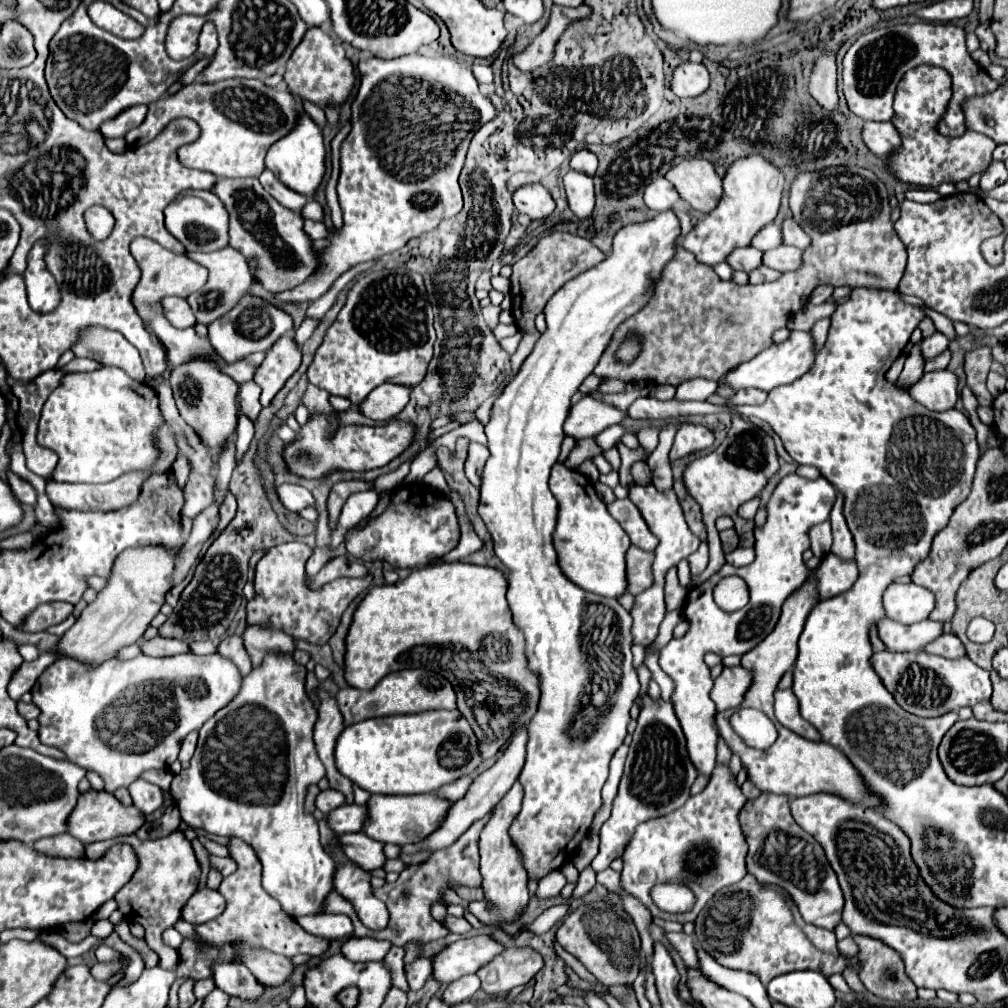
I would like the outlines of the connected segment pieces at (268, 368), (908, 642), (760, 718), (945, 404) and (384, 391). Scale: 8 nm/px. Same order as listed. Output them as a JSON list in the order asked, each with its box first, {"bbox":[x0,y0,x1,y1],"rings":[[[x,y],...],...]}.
[{"bbox":[256,336,300,406],"rings":[[[282,336],[272,350],[266,352],[266,358],[262,366],[256,370],[256,384],[262,388],[260,402],[262,406],[268,406],[274,394],[284,386],[284,382],[298,370],[300,366],[300,348],[290,336]]]},{"bbox":[878,618,944,652],"rings":[[[882,618],[878,622],[878,634],[892,652],[918,652],[924,650],[924,646],[928,646],[936,638],[940,638],[944,632],[942,632],[942,624],[932,620],[904,626],[896,620]]]},{"bbox":[730,708,776,750],"rings":[[[742,708],[737,710],[731,716],[730,722],[734,730],[752,748],[766,750],[776,740],[776,726],[774,726],[774,722],[756,709]]]},{"bbox":[910,370,958,410],"rings":[[[936,370],[936,372],[926,372],[912,388],[910,396],[926,406],[928,410],[950,410],[954,408],[958,400],[958,378],[950,370]]]},{"bbox":[360,382,410,422],"rings":[[[386,382],[368,394],[364,404],[360,404],[360,412],[378,422],[390,420],[404,410],[404,406],[408,404],[408,394],[410,388]]]}]

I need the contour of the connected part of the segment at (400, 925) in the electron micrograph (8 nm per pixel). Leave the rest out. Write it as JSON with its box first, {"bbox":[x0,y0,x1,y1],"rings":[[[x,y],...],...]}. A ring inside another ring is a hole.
{"bbox":[324,816,488,946],"rings":[[[484,816],[482,820],[476,820],[452,846],[436,850],[430,860],[422,862],[422,864],[414,864],[408,866],[404,872],[400,872],[396,882],[386,882],[382,888],[376,888],[376,896],[380,900],[384,900],[384,904],[388,906],[390,912],[390,920],[388,926],[384,930],[370,930],[366,926],[362,926],[360,918],[356,916],[352,904],[348,904],[340,894],[332,892],[326,896],[324,900],[324,912],[326,914],[346,914],[352,924],[354,924],[354,932],[356,936],[372,936],[372,938],[380,938],[380,940],[392,940],[394,946],[402,946],[410,940],[422,940],[422,942],[430,942],[430,940],[438,940],[444,938],[448,934],[446,928],[442,928],[440,922],[436,922],[430,914],[430,906],[432,902],[440,902],[440,890],[442,888],[454,888],[454,884],[460,886],[480,886],[482,884],[482,874],[480,874],[480,854],[478,854],[478,836],[484,828],[484,824],[488,822],[488,816]]]}

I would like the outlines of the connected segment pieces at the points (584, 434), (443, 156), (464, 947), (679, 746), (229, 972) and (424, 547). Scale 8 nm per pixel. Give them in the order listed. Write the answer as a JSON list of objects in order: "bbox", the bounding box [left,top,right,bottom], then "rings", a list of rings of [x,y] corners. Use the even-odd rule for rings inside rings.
[{"bbox":[564,396,624,440],"rings":[[[584,396],[572,406],[564,422],[564,434],[574,440],[598,436],[604,428],[618,424],[624,416],[624,412],[616,412],[612,406],[600,404],[600,400],[592,400],[592,396]]]},{"bbox":[276,42,496,304],"rings":[[[432,42],[421,46],[421,52],[418,48],[416,54],[406,54],[400,58],[384,60],[372,56],[358,62],[360,88],[352,102],[352,132],[340,146],[340,178],[336,186],[344,224],[338,234],[328,234],[328,246],[322,248],[318,256],[318,270],[304,284],[276,294],[276,300],[282,304],[316,302],[322,294],[326,294],[336,278],[352,266],[400,250],[408,244],[408,240],[434,230],[442,220],[452,218],[462,210],[458,176],[464,166],[466,150],[474,132],[496,116],[496,108],[486,96],[480,96],[478,82],[470,68],[460,68],[453,61],[439,58],[438,46],[431,45]]]},{"bbox":[434,934,504,984],"rings":[[[488,934],[458,940],[434,956],[434,976],[436,980],[450,984],[464,974],[476,974],[502,950],[504,946]]]},{"bbox":[592,696,698,872],"rings":[[[648,696],[644,698],[644,708],[638,716],[638,726],[634,730],[634,740],[630,744],[630,752],[624,766],[624,776],[620,780],[618,796],[612,806],[612,816],[604,822],[600,832],[600,852],[592,860],[594,872],[600,872],[610,866],[612,860],[622,858],[628,840],[632,838],[638,824],[666,816],[686,804],[690,798],[690,786],[698,776],[696,766],[688,758],[686,738],[682,734],[680,722],[674,714],[674,708],[660,700],[652,702]]]},{"bbox":[210,960,264,1000],"rings":[[[214,960],[210,970],[216,986],[226,994],[240,996],[242,1000],[256,1000],[264,992],[264,986],[260,986],[260,982],[254,980],[252,972],[248,972],[244,964]]]},{"bbox":[344,482,460,568],"rings":[[[424,482],[400,484],[388,492],[388,506],[382,514],[368,520],[364,526],[346,530],[344,544],[350,556],[358,560],[382,560],[400,568],[424,566],[442,558],[458,546],[460,524],[454,504],[436,488]],[[424,562],[424,564],[422,564]]]}]

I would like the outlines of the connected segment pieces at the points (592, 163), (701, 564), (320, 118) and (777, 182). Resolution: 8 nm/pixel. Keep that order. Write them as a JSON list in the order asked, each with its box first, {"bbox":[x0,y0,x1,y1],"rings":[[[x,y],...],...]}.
[{"bbox":[570,148,598,176],"rings":[[[580,148],[580,150],[572,156],[570,166],[572,166],[574,170],[578,170],[578,172],[588,172],[590,176],[594,176],[594,172],[596,172],[596,168],[598,168],[598,158],[596,158],[594,152],[590,152],[590,150],[586,150],[586,148]]]},{"bbox":[688,542,708,576],"rings":[[[702,542],[700,548],[692,556],[688,556],[688,562],[690,562],[692,576],[700,576],[708,564],[708,542]]]},{"bbox":[298,98,326,126],"rings":[[[298,98],[298,100],[300,100],[300,104],[304,104],[304,110],[306,110],[306,114],[308,114],[308,116],[312,116],[312,120],[316,120],[316,124],[320,124],[320,126],[324,126],[324,124],[326,124],[324,110],[322,110],[318,104],[314,104],[314,102],[308,102],[308,100],[304,100],[304,98]]]},{"bbox":[682,154,784,266],"rings":[[[752,154],[744,160],[736,160],[736,164],[728,168],[728,174],[724,178],[724,196],[720,204],[702,222],[698,222],[694,230],[688,232],[682,246],[706,266],[716,266],[724,262],[726,256],[736,248],[750,246],[752,238],[776,218],[782,188],[784,174],[776,166],[766,162],[762,156]]]}]

